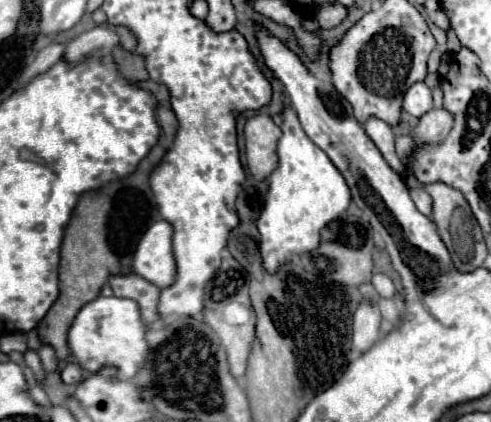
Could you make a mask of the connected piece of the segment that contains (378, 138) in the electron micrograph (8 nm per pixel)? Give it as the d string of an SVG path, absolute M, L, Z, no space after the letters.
M368 119L364 123L364 131L368 133L368 137L374 141L374 145L380 149L382 157L386 159L386 163L400 175L404 175L404 163L402 159L396 155L394 151L394 133L392 127L380 119Z

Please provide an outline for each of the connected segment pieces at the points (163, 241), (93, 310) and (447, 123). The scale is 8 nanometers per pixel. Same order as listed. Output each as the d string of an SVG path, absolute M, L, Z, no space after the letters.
M156 221L142 235L134 253L134 273L158 289L166 289L176 279L176 259L172 257L172 225Z
M100 295L86 303L76 315L68 333L68 345L82 369L96 373L104 365L114 365L120 379L132 379L140 371L140 365L144 365L144 357L148 357L146 331L148 327L140 317L136 301Z
M432 109L420 117L420 123L414 127L416 145L420 143L440 143L452 129L452 113L442 109Z

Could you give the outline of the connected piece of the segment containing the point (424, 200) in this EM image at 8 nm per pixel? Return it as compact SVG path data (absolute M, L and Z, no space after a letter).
M412 189L412 191L410 191L410 197L412 197L414 205L420 209L420 213L430 215L430 205L432 205L432 199L430 199L430 195L428 195L424 189Z

